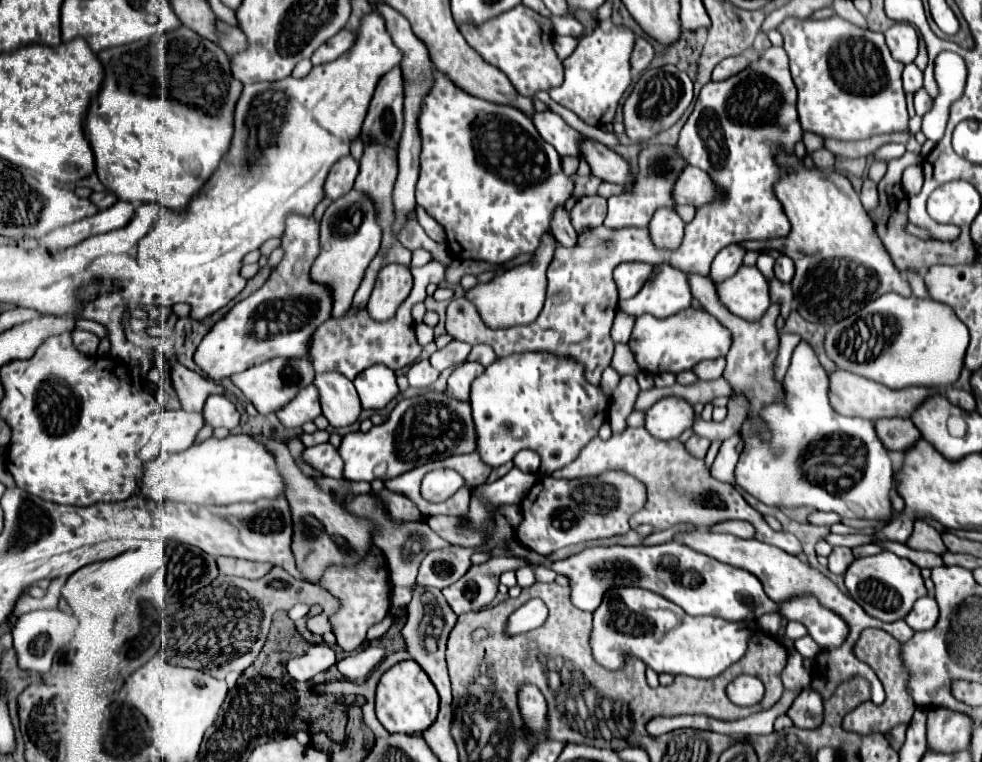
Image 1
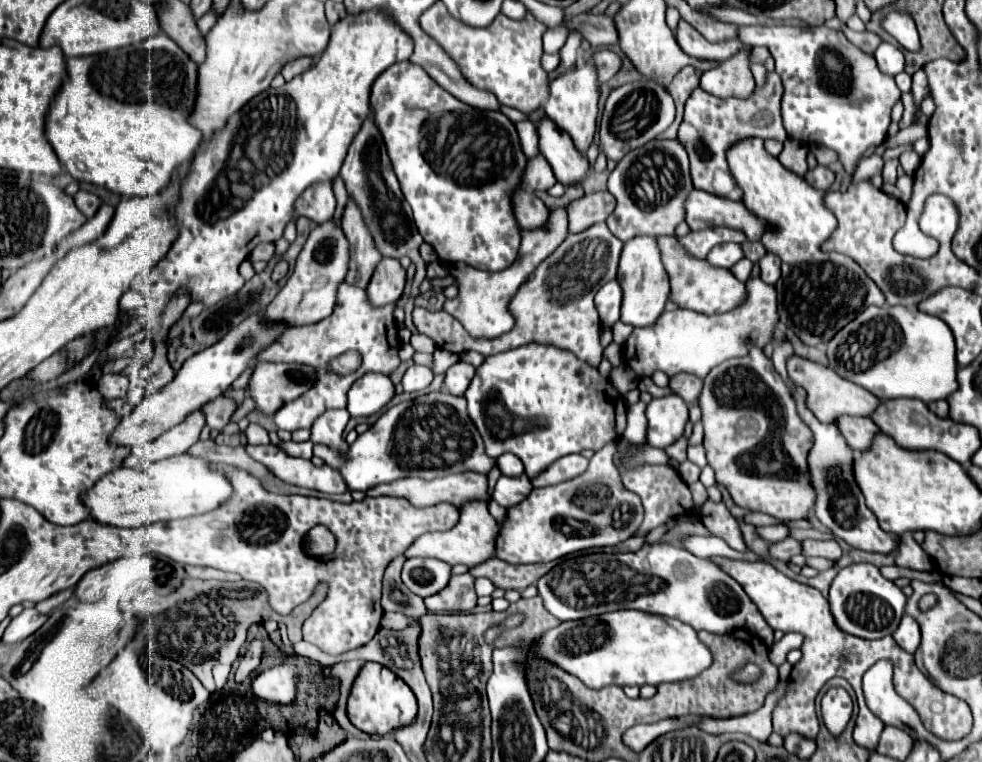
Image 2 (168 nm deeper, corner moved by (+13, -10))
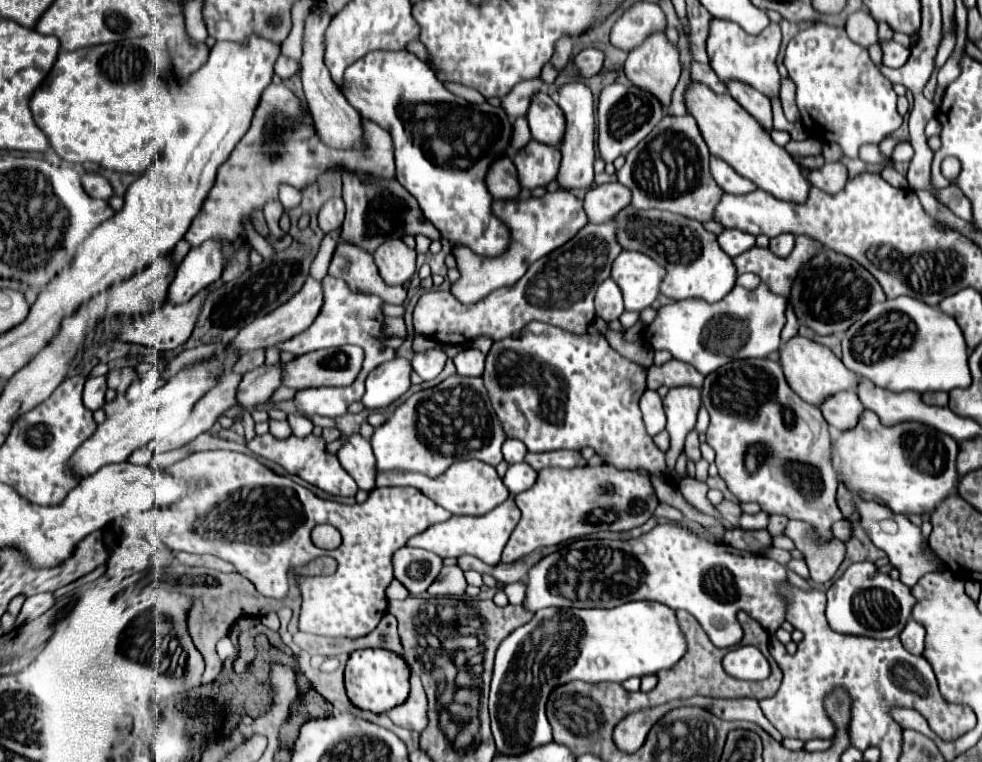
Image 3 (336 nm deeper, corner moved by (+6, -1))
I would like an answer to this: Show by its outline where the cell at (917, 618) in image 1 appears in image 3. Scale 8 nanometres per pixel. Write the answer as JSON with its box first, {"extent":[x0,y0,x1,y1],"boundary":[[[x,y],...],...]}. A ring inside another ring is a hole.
{"extent":[899,619,925,655],"boundary":[[[913,619],[907,621],[905,629],[899,635],[903,647],[913,653],[913,655],[921,655],[923,653],[923,641],[925,641],[925,627],[921,623],[915,623]]]}

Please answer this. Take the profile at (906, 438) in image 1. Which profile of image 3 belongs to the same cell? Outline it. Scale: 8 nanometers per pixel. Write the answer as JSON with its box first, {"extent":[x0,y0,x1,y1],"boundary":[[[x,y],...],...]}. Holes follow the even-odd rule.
{"extent":[821,391,865,431],"boundary":[[[845,391],[845,393],[837,393],[837,395],[829,397],[821,405],[821,411],[829,425],[833,425],[841,431],[847,431],[857,425],[857,419],[861,419],[859,415],[865,411],[865,407],[857,399],[855,391]]]}

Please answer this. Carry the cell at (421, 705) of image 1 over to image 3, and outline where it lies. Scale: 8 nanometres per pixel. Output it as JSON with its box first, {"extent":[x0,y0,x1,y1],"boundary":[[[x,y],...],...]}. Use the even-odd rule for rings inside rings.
{"extent":[345,649,409,715],"boundary":[[[385,649],[353,651],[345,667],[345,687],[347,697],[355,707],[381,715],[409,699],[409,667],[401,657]]]}

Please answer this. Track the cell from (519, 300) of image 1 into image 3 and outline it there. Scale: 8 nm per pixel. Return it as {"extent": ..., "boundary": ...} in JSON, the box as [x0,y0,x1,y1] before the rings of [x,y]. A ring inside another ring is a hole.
{"extent":[451,191,587,305],"boundary":[[[555,191],[547,193],[539,199],[525,199],[525,201],[495,201],[493,213],[501,217],[501,221],[511,227],[511,245],[505,255],[489,259],[475,255],[465,245],[455,245],[453,255],[457,259],[457,269],[461,273],[459,281],[451,285],[451,293],[465,305],[479,303],[491,291],[499,287],[515,285],[527,271],[531,263],[541,259],[543,255],[551,253],[553,249],[567,243],[581,227],[587,225],[587,217],[583,211],[583,201],[573,197],[569,191]]]}

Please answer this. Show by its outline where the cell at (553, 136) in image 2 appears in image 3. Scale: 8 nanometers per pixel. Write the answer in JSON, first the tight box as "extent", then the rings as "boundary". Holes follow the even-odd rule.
{"extent":[527,91,565,147],"boundary":[[[545,91],[533,95],[527,121],[535,141],[551,147],[561,147],[561,141],[565,137],[565,115]]]}

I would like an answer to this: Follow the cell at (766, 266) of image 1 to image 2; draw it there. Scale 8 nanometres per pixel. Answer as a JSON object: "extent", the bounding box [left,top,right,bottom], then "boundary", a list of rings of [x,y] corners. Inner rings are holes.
{"extent":[626,278,778,378],"boundary":[[[760,278],[746,282],[746,300],[724,314],[698,314],[692,310],[674,310],[664,312],[656,324],[634,328],[632,336],[626,342],[626,362],[628,366],[640,376],[652,376],[654,370],[662,370],[668,376],[686,372],[694,374],[698,378],[706,378],[706,374],[736,356],[746,356],[748,346],[746,342],[752,338],[758,348],[764,348],[774,338],[774,330],[778,324],[778,312],[776,312],[776,290],[774,286],[768,286]]]}

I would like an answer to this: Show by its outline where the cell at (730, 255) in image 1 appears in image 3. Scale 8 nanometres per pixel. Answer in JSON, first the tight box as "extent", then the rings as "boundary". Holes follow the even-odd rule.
{"extent":[717,229,755,257],"boundary":[[[725,229],[719,237],[717,237],[721,249],[729,255],[729,257],[737,257],[745,251],[749,251],[751,247],[755,247],[755,237],[741,231],[741,229]]]}

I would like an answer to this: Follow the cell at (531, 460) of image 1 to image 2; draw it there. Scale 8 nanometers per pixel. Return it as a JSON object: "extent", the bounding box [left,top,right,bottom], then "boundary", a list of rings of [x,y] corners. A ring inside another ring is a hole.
{"extent":[496,454,524,476],"boundary":[[[500,454],[496,464],[502,470],[502,474],[506,474],[506,476],[520,476],[520,474],[524,474],[524,464],[522,464],[522,460],[516,454]]]}

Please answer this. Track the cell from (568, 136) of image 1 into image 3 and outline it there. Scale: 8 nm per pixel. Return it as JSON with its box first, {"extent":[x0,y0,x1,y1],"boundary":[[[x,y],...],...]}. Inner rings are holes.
{"extent":[511,117,533,149],"boundary":[[[517,117],[515,123],[513,123],[513,141],[511,141],[511,147],[513,149],[521,149],[525,147],[533,137],[531,137],[531,131],[529,131],[529,125],[527,125],[527,119],[525,117]]]}

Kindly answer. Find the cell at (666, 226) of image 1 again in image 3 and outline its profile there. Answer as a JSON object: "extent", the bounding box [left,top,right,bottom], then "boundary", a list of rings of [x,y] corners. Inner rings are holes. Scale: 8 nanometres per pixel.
{"extent":[611,251,665,311],"boundary":[[[621,251],[613,263],[611,279],[621,287],[625,311],[643,311],[651,307],[659,295],[665,267],[657,265],[641,251]]]}

